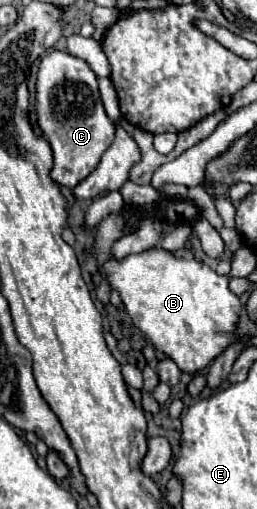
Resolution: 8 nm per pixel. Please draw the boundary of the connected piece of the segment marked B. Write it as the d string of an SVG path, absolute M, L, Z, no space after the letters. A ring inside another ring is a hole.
M157 247L123 261L109 259L105 273L113 289L119 291L123 305L133 321L155 345L171 357L183 373L197 375L237 341L235 331L241 313L239 297L229 291L229 279L221 277L205 263L195 259L177 259Z

